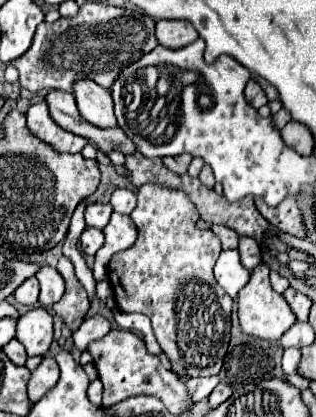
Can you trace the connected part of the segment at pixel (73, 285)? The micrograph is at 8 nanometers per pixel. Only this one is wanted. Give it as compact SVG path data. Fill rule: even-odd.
M60 257L56 269L58 269L58 273L64 277L64 281L66 281L66 293L64 293L64 297L54 305L54 311L64 319L66 327L68 327L70 331L76 331L78 325L82 323L86 311L90 309L90 301L88 301L88 295L86 295L84 287L80 285L80 281L78 281L76 275L74 275L74 267L72 267L70 259Z

